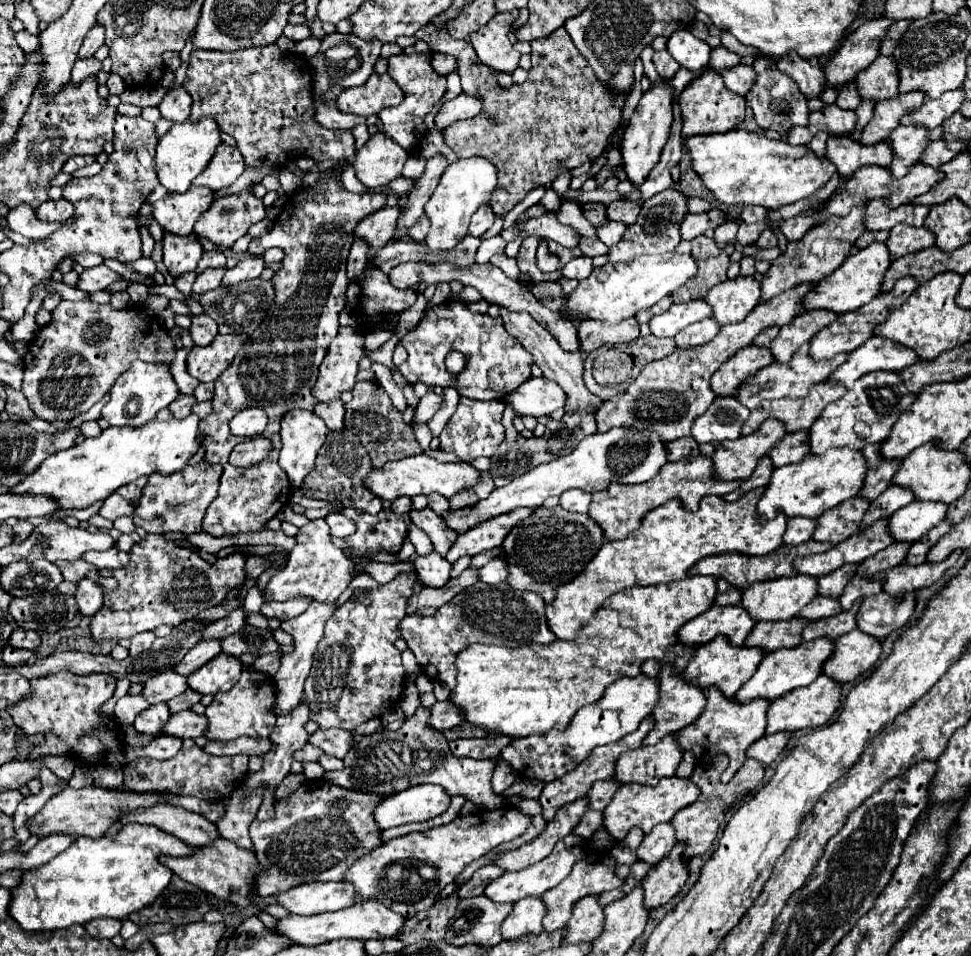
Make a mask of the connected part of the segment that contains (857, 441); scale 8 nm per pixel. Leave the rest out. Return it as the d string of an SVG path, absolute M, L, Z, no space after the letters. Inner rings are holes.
M877 371L877 373L869 373L869 375L861 377L861 379L855 383L855 387L853 387L851 391L847 391L839 401L829 403L829 405L823 409L823 413L819 415L819 419L813 423L813 427L809 429L809 447L811 447L811 453L813 453L813 455L821 455L821 453L827 451L829 447L851 447L851 449L861 451L861 449L863 449L865 445L869 445L869 443L881 443L881 441L885 441L885 439L889 437L889 431L891 431L893 423L897 421L897 417L899 417L913 401L915 401L913 393L907 391L903 379L901 379L897 373L893 373L893 371ZM857 423L865 425L869 433L867 433L867 435L859 435L859 433L855 431L855 425L857 425Z

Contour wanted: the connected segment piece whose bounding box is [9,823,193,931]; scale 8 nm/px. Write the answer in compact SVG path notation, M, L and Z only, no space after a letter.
M139 823L123 825L115 837L79 837L57 859L23 875L21 883L11 891L9 915L25 931L65 929L73 923L85 925L97 917L125 919L129 913L153 903L169 885L173 873L169 867L159 865L157 855L187 855L191 849L181 839Z

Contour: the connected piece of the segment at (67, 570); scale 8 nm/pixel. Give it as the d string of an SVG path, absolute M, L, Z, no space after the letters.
M77 559L77 561L59 561L57 567L61 569L63 579L65 581L73 581L73 583L77 583L81 577L85 577L93 569L93 565L85 563L83 559Z

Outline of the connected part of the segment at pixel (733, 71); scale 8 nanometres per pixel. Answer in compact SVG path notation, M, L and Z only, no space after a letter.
M735 65L731 69L723 69L721 75L725 79L727 89L737 95L747 95L757 79L757 73L753 71L753 67L747 67L747 65Z

